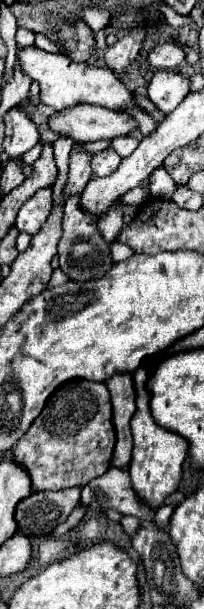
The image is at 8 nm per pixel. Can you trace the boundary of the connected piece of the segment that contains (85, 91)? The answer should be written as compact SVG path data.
M26 47L20 53L20 65L22 65L22 71L28 77L32 77L34 81L40 83L42 103L50 105L58 111L64 111L68 107L82 105L82 103L122 111L122 107L126 103L134 103L132 93L124 87L122 81L116 79L116 75L112 75L110 69L92 67L92 65L86 65L86 63L74 63L72 59L68 59L62 53L54 55L54 53L46 53L38 47Z

